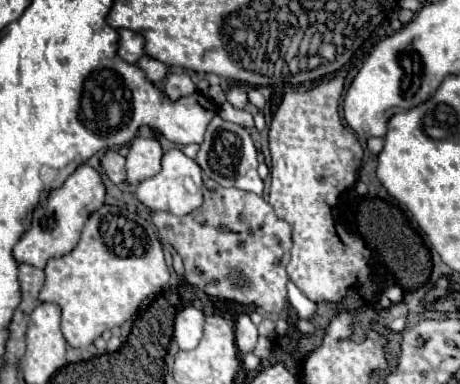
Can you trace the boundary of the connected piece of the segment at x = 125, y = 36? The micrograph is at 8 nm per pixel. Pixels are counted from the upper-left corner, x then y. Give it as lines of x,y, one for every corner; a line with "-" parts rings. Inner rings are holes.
119,29
117,35
119,35
119,45
117,45
119,57
127,63
135,63
143,55
145,39
139,33
129,31
129,29

